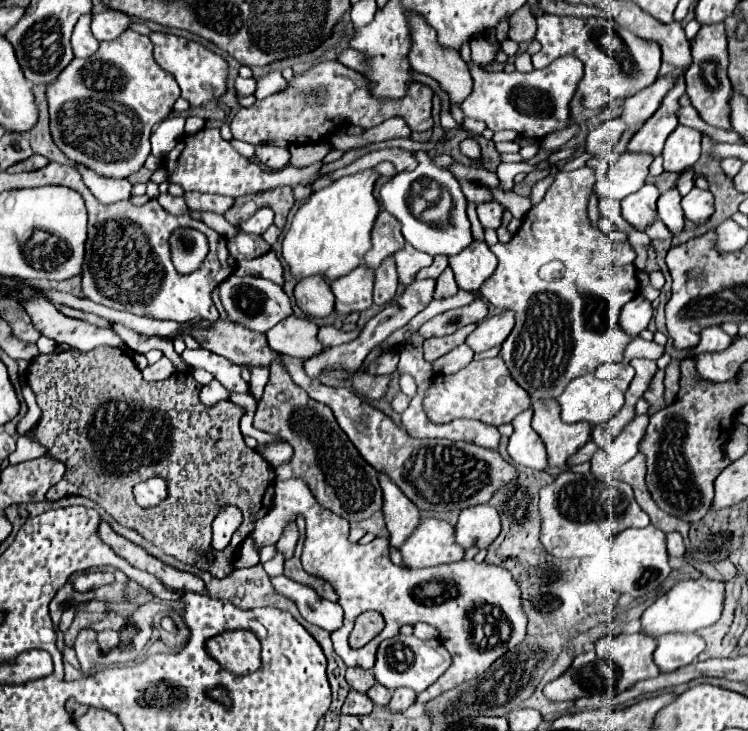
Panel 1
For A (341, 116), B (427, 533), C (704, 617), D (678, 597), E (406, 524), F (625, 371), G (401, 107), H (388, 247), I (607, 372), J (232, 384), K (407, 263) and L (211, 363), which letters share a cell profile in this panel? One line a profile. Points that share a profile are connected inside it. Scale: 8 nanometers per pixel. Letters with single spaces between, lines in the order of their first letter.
A G
B
C D
E
F I
H
J L
K

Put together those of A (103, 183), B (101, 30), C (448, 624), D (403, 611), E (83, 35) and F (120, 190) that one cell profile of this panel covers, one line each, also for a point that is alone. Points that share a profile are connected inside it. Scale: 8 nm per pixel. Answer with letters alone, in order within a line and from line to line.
A F
B
C D
E

